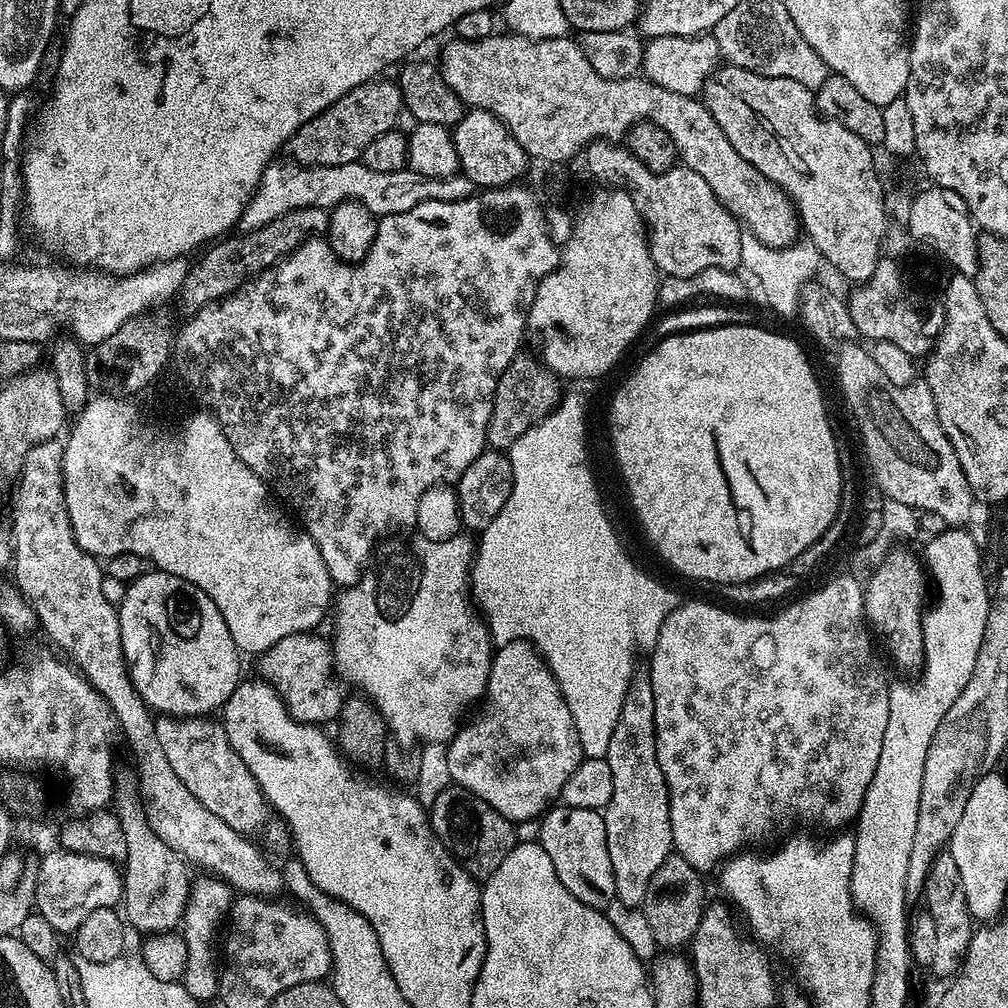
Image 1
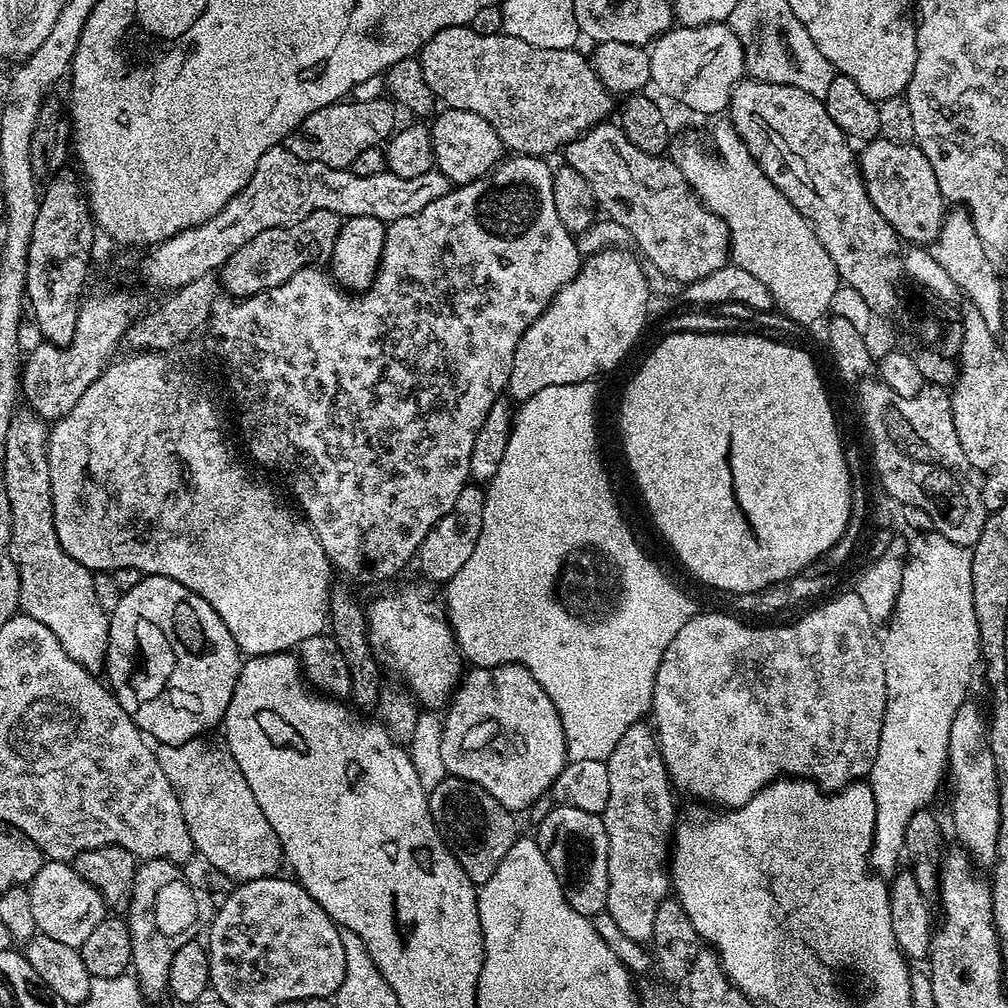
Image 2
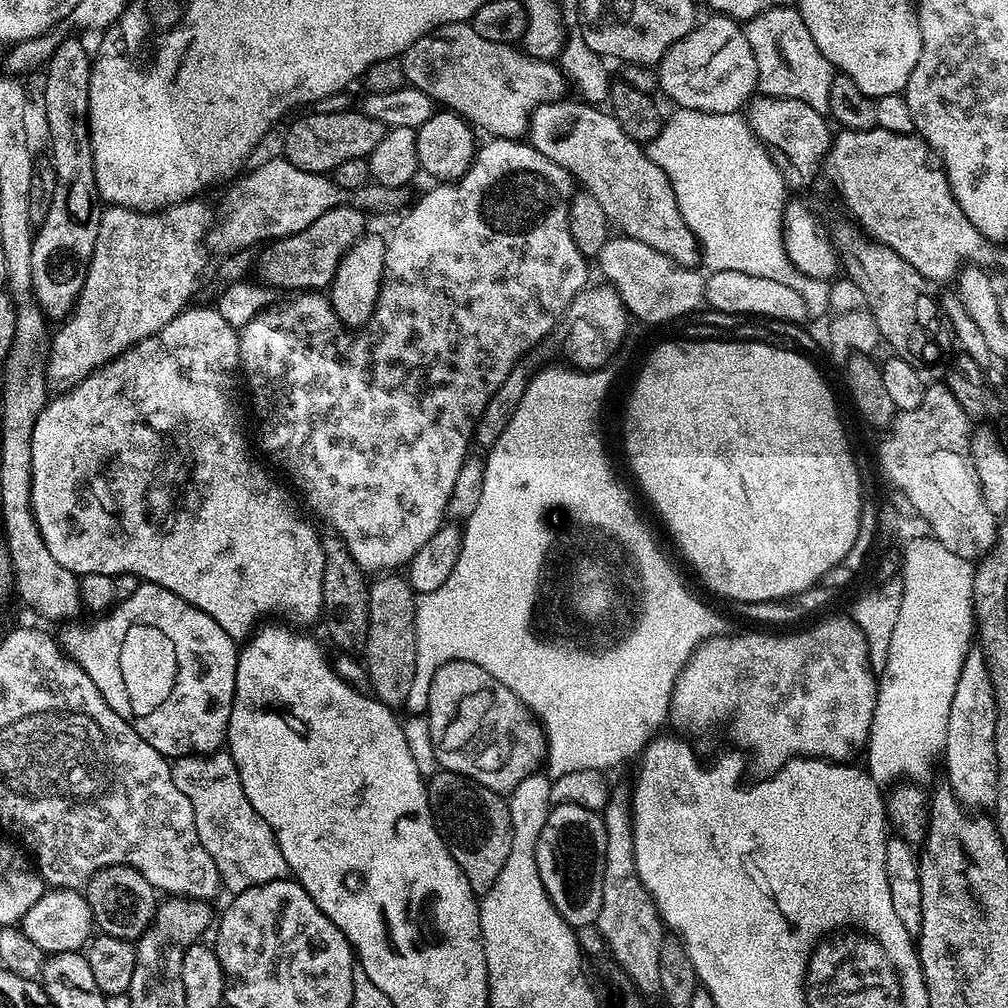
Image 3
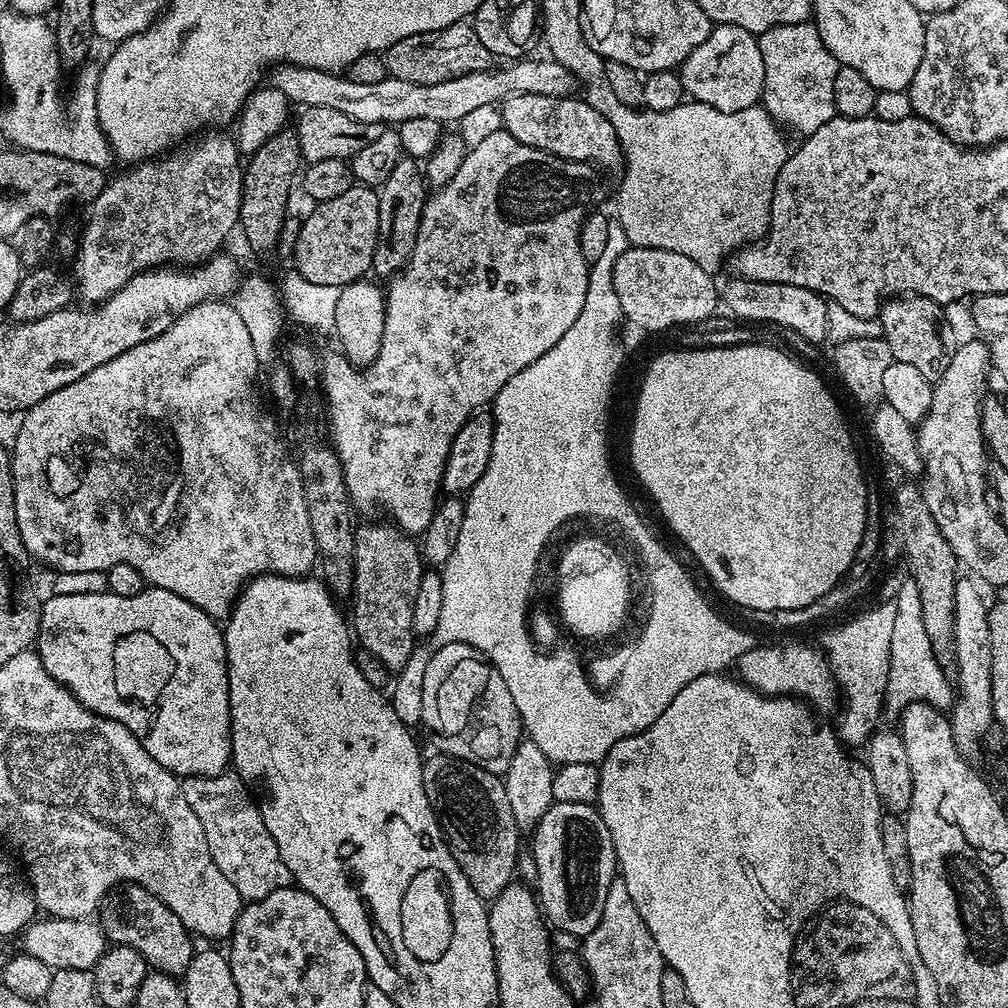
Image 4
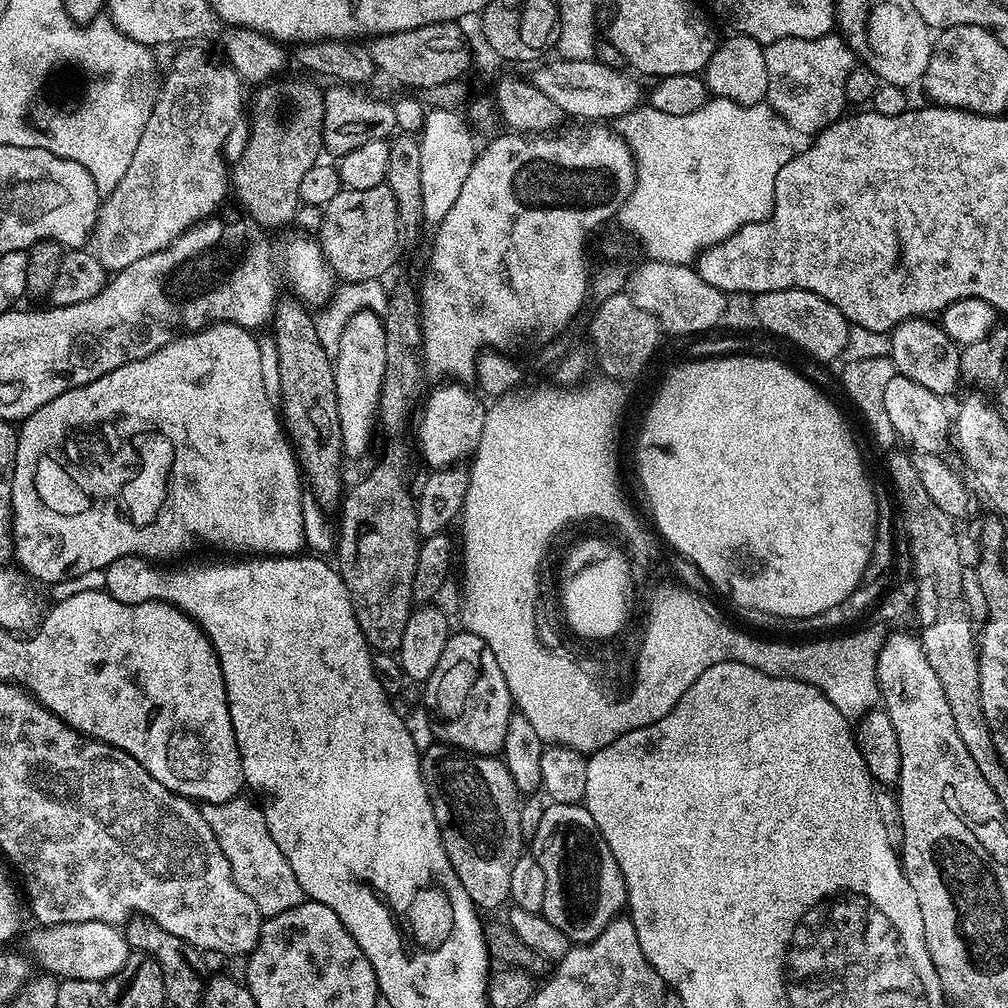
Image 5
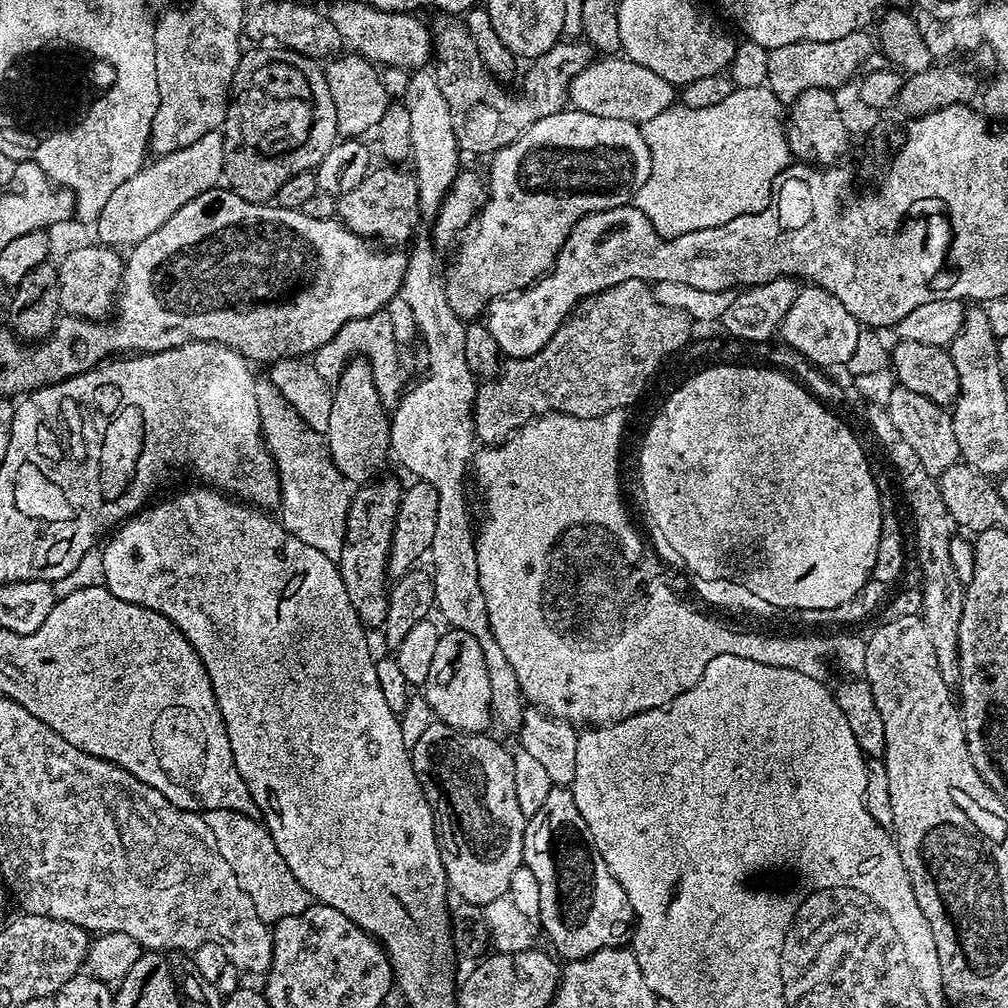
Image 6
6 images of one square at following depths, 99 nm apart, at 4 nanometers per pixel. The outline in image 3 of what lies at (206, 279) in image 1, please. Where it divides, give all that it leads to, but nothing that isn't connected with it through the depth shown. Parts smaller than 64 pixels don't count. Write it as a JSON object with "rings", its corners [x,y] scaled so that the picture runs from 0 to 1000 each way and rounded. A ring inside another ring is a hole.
{"rings":[[[342,200],[335,203],[331,208],[327,208],[323,212],[319,212],[319,216],[315,216],[312,220],[308,220],[308,224],[304,224],[304,228],[296,228],[296,232],[288,232],[282,234],[279,238],[271,238],[261,247],[258,258],[253,259],[252,266],[256,271],[257,277],[263,283],[274,286],[294,286],[290,288],[321,288],[326,285],[331,276],[331,272],[335,268],[335,260],[343,252],[343,248],[347,248],[347,244],[351,244],[351,240],[355,240],[358,234],[362,233],[361,226],[362,211],[358,207],[350,204],[348,201]]]}

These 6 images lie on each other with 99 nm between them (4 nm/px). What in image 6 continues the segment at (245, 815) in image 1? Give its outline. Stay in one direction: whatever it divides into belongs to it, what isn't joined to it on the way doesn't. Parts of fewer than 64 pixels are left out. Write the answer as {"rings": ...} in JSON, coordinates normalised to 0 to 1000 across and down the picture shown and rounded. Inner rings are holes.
{"rings":[[[217,802],[201,807],[204,819],[208,819],[208,827],[212,827],[212,835],[216,835],[216,844],[220,851],[228,855],[228,863],[232,863],[232,871],[236,871],[236,879],[248,887],[252,895],[252,903],[256,903],[256,911],[267,919],[272,919],[280,911],[288,911],[300,907],[308,900],[306,884],[288,867],[288,859],[284,859],[284,851],[276,847],[276,839],[272,839],[272,831],[266,826],[261,816],[246,812],[231,802]]]}

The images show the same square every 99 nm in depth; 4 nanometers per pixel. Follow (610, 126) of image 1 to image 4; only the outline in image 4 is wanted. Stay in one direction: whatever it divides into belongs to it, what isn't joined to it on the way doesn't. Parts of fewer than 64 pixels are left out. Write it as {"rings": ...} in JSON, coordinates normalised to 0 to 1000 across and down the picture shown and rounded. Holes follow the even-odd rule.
{"rings":[[[457,22],[442,26],[434,32],[399,38],[399,42],[391,42],[391,46],[387,46],[385,51],[380,53],[380,58],[386,75],[399,81],[430,83],[442,81],[446,77],[454,77],[467,71],[481,70],[485,66],[486,53],[482,46],[478,46],[471,27],[467,23]]]}

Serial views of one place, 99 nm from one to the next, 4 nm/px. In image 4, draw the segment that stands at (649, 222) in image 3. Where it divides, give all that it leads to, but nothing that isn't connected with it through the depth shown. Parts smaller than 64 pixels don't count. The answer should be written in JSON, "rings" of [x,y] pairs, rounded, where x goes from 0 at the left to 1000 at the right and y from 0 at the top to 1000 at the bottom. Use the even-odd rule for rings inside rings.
{"rings":[[[518,93],[504,96],[499,100],[499,107],[499,130],[522,145],[530,145],[559,159],[577,159],[595,169],[616,166],[617,152],[609,125],[579,98],[568,94]]]}

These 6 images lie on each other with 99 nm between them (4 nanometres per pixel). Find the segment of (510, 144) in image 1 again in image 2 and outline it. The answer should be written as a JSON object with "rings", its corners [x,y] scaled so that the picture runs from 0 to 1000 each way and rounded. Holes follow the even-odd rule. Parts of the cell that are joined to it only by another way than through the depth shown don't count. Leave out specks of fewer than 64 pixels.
{"rings":[[[441,106],[439,110],[427,123],[432,170],[438,172],[449,185],[465,183],[483,175],[502,155],[500,142],[494,137],[490,125],[475,113],[466,113],[466,109]]]}

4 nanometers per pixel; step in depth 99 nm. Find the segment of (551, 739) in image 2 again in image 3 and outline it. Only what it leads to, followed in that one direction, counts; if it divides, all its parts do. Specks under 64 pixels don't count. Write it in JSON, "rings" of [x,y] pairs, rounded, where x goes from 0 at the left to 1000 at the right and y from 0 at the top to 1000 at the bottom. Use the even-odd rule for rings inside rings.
{"rings":[[[443,655],[438,659],[429,671],[423,685],[423,709],[427,718],[427,731],[430,733],[431,748],[436,761],[441,766],[453,766],[456,770],[465,770],[486,784],[497,788],[506,788],[514,776],[523,770],[533,769],[532,762],[541,757],[544,748],[544,735],[540,732],[540,723],[528,705],[494,673],[482,669],[478,661],[461,655]]]}

